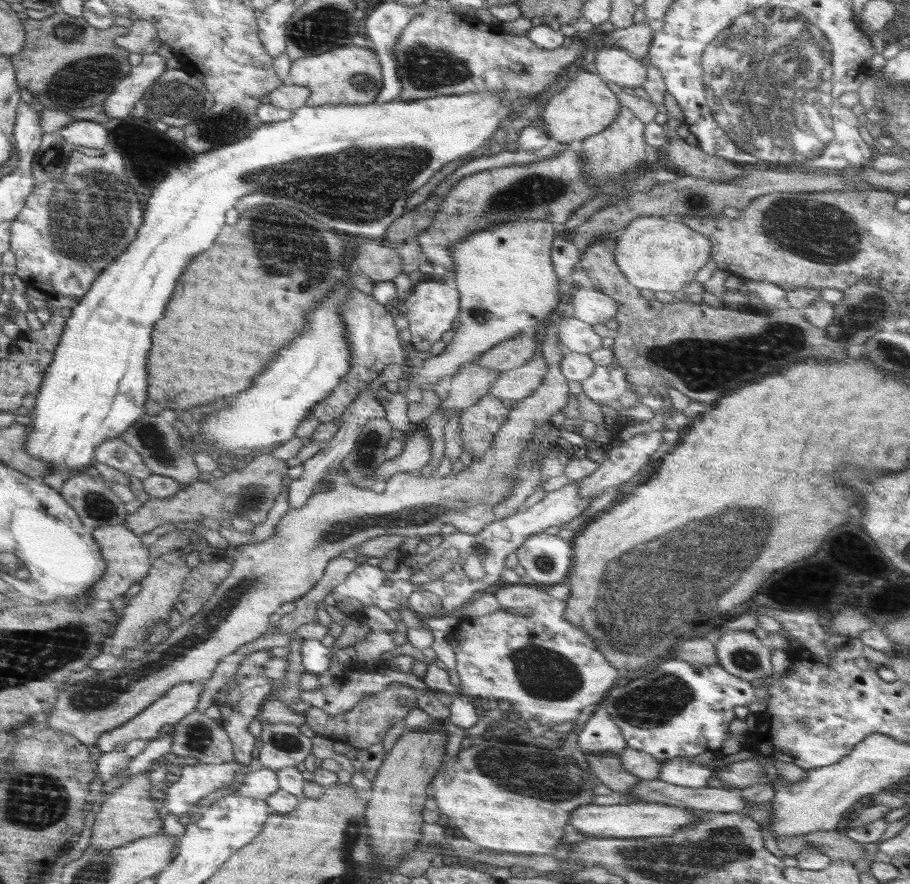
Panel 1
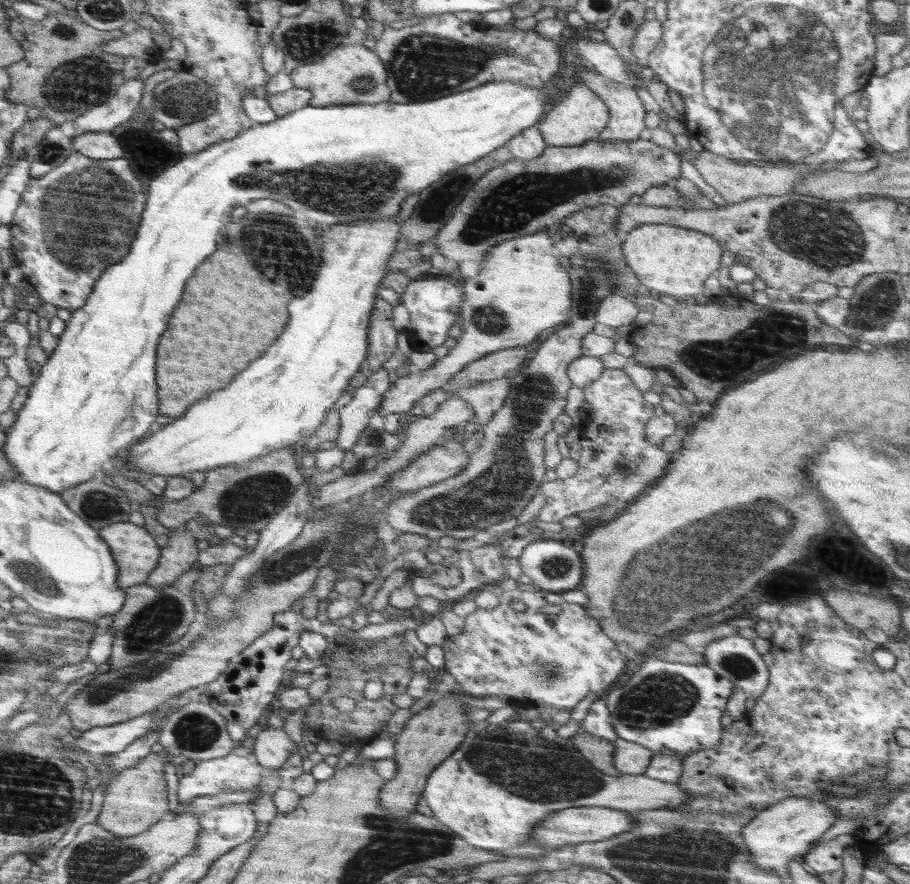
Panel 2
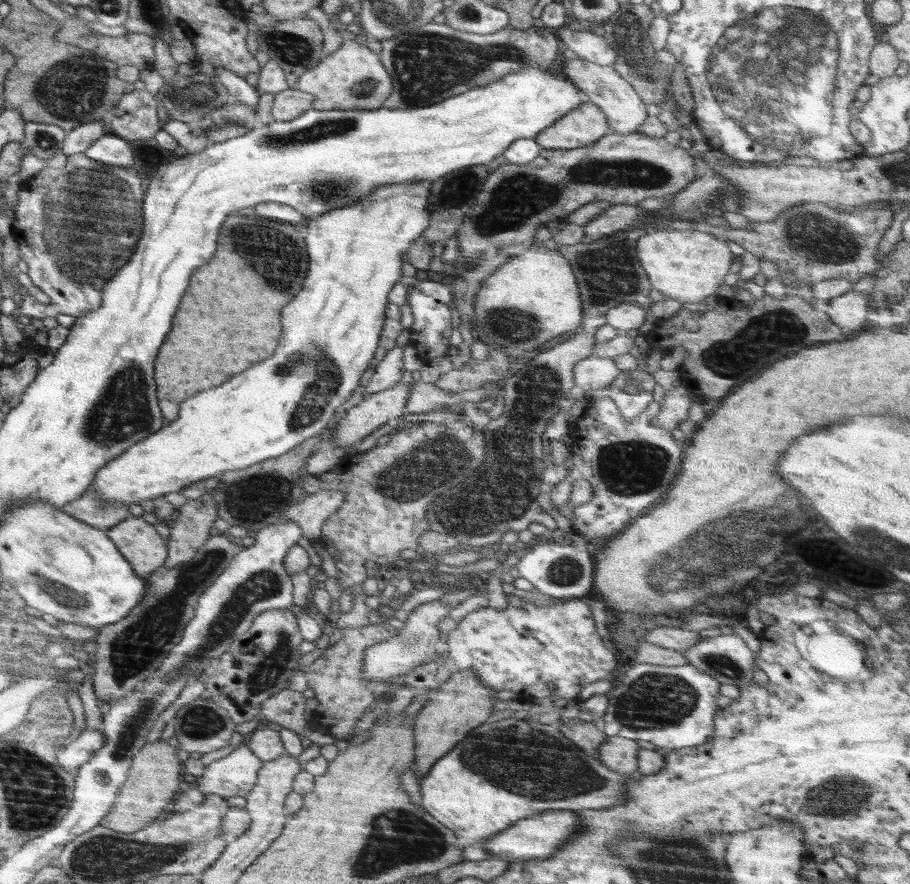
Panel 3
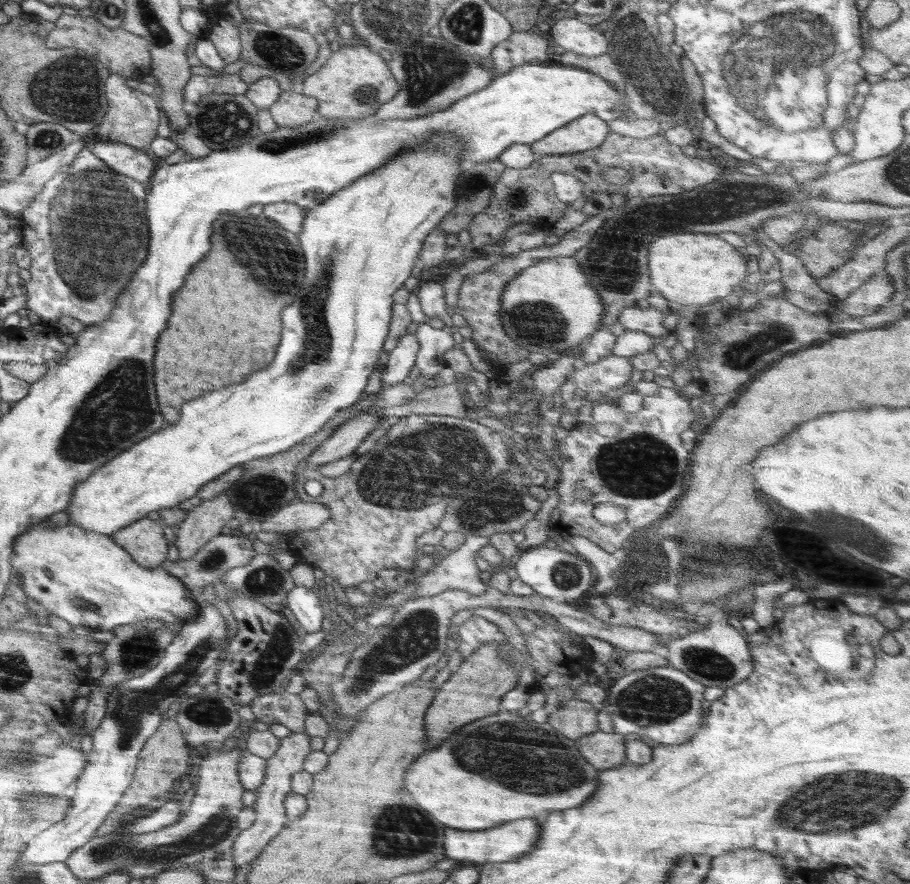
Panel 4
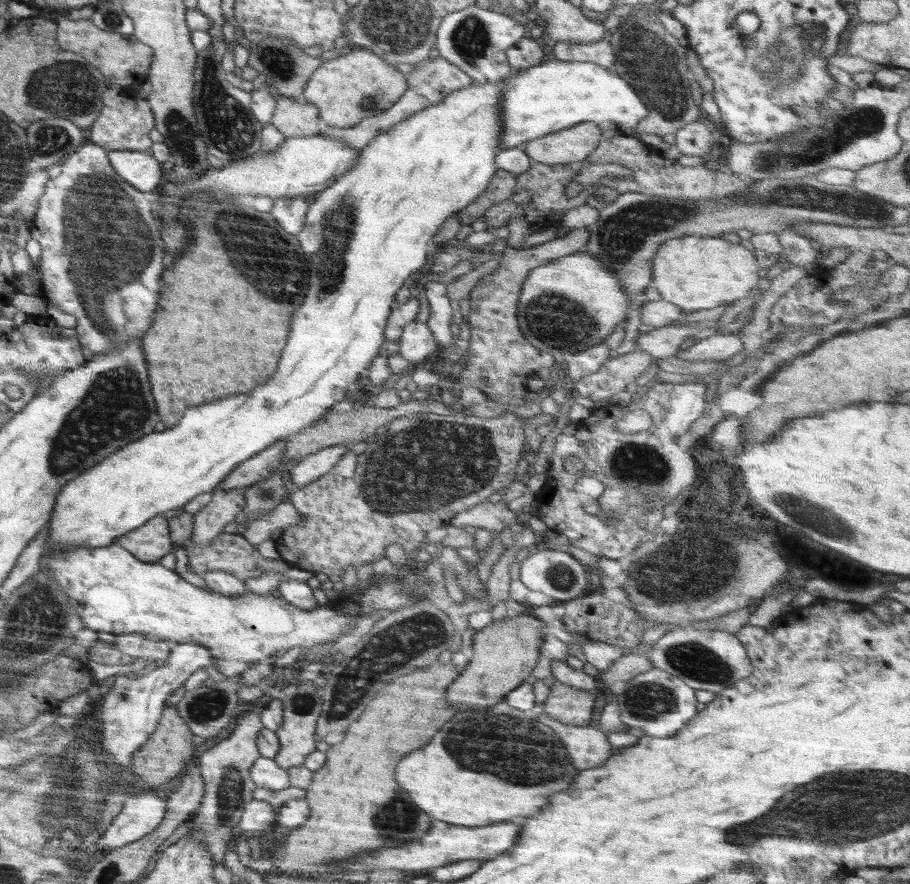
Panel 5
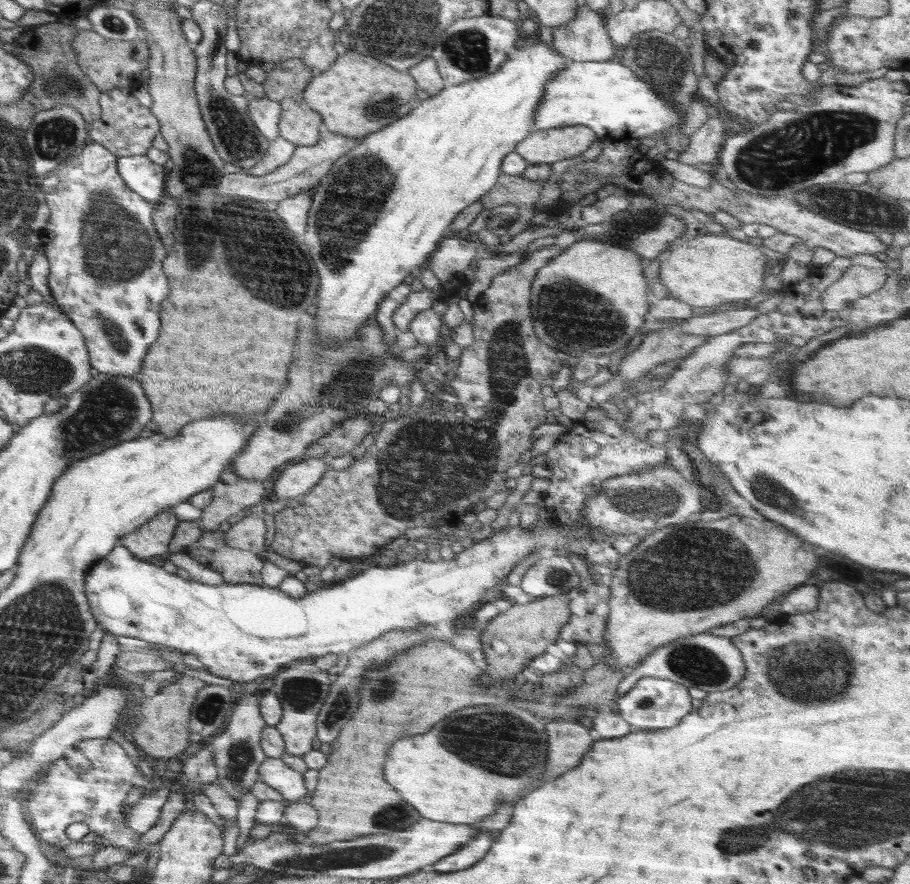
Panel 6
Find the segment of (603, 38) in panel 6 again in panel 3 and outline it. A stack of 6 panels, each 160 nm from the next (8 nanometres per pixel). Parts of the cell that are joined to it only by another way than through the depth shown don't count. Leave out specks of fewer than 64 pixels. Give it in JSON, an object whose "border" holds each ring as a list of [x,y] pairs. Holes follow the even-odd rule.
{"border":[[[576,58],[576,60],[569,60],[564,70],[566,76],[579,86],[586,98],[607,116],[608,124],[613,128],[614,133],[638,132],[638,127],[646,120],[647,105],[642,102],[632,85],[620,77],[614,66],[596,65],[582,58]]]}

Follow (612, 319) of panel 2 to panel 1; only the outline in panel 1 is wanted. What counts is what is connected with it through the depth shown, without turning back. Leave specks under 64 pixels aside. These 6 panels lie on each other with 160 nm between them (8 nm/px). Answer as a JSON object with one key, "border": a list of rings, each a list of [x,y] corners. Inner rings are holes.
{"border":[[[588,285],[574,287],[570,299],[562,305],[562,309],[566,314],[594,325],[612,320],[618,314],[619,305],[607,294]]]}

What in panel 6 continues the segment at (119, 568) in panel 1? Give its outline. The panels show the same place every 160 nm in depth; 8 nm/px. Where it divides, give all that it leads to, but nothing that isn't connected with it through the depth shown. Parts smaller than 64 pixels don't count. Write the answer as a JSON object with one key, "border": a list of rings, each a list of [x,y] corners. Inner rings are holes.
{"border":[[[171,508],[163,510],[146,525],[140,526],[135,533],[120,538],[120,544],[140,559],[164,555],[169,550],[169,543],[178,524],[179,520]]]}

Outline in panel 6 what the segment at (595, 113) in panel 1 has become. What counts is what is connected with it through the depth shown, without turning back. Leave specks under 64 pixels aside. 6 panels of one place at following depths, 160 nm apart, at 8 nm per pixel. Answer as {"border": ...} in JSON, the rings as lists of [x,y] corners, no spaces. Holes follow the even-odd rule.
{"border":[[[574,125],[534,131],[530,133],[528,138],[519,142],[513,151],[528,161],[530,165],[552,165],[554,162],[558,162],[558,160],[566,160],[566,158],[574,158],[582,154],[582,152],[590,148],[594,140],[597,140],[597,134],[592,129],[584,125]]]}

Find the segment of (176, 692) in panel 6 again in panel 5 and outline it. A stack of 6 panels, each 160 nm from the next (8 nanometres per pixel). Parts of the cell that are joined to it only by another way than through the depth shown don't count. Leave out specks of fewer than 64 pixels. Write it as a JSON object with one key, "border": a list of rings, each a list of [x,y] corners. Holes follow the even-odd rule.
{"border":[[[166,706],[162,711],[158,728],[151,734],[149,740],[135,752],[131,760],[130,772],[135,774],[134,780],[144,780],[153,790],[171,778],[185,771],[191,761],[196,745],[192,741],[193,732],[188,728],[187,722],[178,714],[177,708]]]}

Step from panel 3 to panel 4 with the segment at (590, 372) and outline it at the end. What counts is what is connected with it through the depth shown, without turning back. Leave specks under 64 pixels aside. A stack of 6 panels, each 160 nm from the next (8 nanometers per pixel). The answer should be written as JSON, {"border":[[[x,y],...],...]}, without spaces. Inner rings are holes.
{"border":[[[610,355],[594,364],[582,365],[572,380],[579,394],[592,398],[612,390],[620,392],[634,371],[631,357]]]}

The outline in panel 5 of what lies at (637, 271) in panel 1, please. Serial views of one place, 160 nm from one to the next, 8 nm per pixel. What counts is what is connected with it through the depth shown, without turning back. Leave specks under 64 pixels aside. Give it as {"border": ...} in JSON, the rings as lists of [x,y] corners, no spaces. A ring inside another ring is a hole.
{"border":[[[686,236],[663,242],[656,251],[653,260],[652,285],[658,289],[661,298],[679,306],[686,312],[714,308],[720,305],[729,305],[734,300],[746,298],[755,294],[759,280],[759,264],[752,251],[746,249],[740,243],[732,243],[718,237]]]}

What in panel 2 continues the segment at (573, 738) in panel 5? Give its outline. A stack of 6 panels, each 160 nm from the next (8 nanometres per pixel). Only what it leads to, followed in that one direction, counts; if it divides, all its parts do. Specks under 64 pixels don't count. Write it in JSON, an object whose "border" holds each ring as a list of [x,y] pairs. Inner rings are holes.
{"border":[[[618,737],[614,742],[613,765],[622,774],[642,775],[654,753],[645,746]]]}

